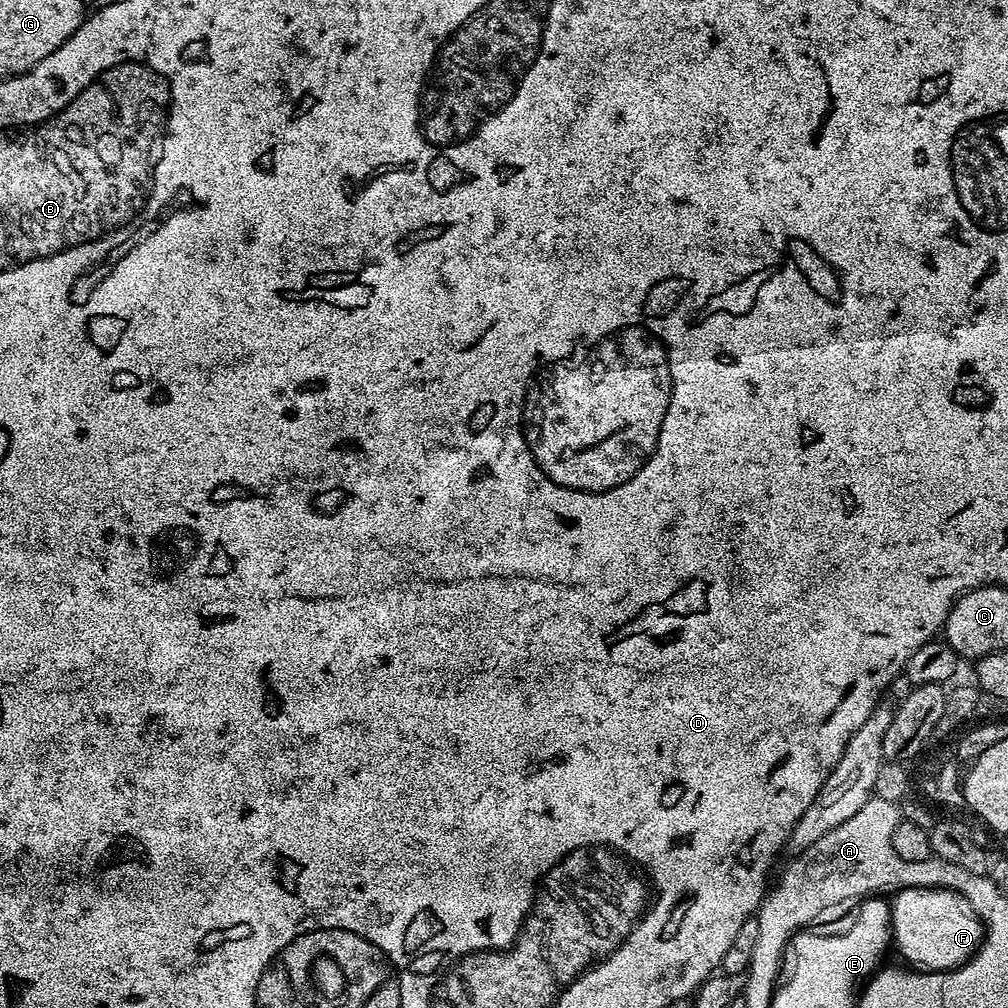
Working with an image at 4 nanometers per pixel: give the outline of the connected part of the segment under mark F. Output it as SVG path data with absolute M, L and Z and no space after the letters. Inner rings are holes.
M896 886L896 928L900 948L908 960L926 970L947 970L953 973L955 970L964 971L965 966L975 963L988 948L992 933L985 913L966 894L958 894L949 887L936 887L929 891L926 888ZM928 896L931 900L944 900L944 920L936 920L936 928L932 928L932 920L928 920L928 916L924 916L924 920L916 916L916 912L920 912L920 904L928 904Z

